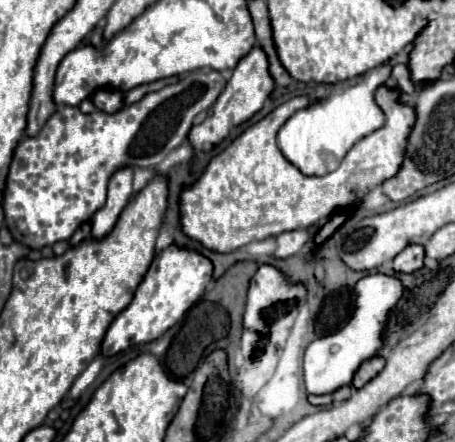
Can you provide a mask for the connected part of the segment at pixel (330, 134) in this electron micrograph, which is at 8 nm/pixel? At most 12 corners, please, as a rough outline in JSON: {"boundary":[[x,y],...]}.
{"boundary":[[384,63],[278,131],[278,147],[304,173],[324,175],[384,125],[374,91]]}

